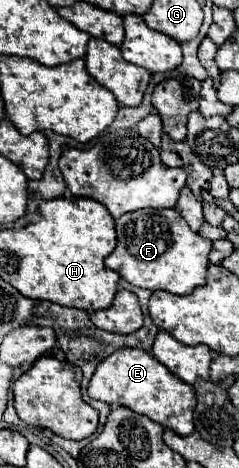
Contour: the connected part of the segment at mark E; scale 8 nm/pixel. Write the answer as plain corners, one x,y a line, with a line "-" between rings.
126,349
108,355
92,375
92,381
88,385
88,395
108,405
112,403
124,405
134,413
146,415
148,419
160,423
164,429
172,429
180,437
186,437
194,431
192,411
196,395
192,385
186,385
178,381
176,375
170,375
170,371
166,371
166,367
162,367
162,363
158,363
148,351

